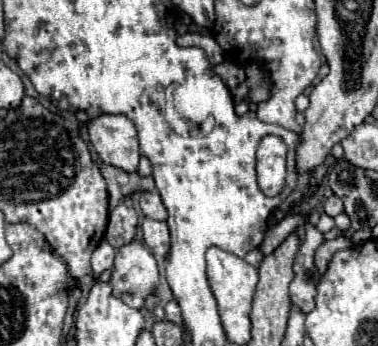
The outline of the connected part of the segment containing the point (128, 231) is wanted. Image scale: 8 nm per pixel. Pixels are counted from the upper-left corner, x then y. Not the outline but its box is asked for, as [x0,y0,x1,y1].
[105,202,137,248]

